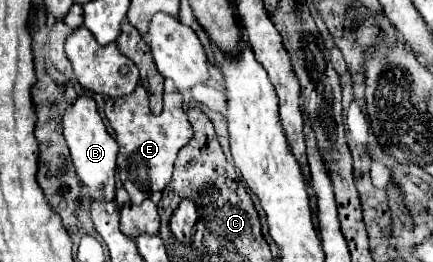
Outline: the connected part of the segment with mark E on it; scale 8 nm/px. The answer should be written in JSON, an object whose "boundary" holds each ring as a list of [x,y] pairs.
{"boundary":[[[138,85],[130,95],[106,99],[104,113],[108,117],[110,127],[114,129],[114,137],[120,145],[118,151],[118,169],[120,181],[130,195],[130,201],[140,205],[146,197],[156,191],[162,191],[170,177],[172,165],[176,161],[178,151],[192,139],[192,127],[186,119],[184,103],[180,93],[164,95],[164,109],[160,115],[154,115],[148,109],[148,93],[142,85]]]}

